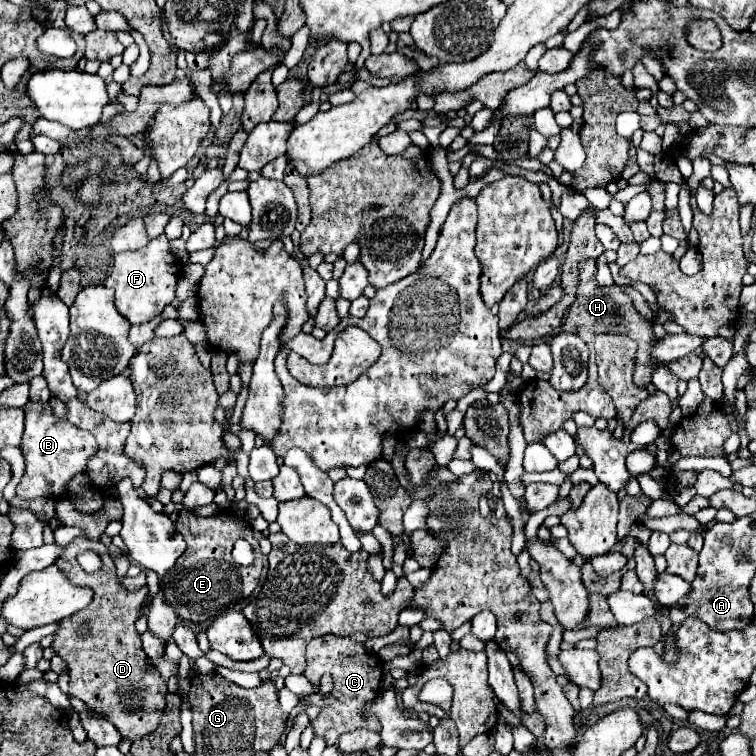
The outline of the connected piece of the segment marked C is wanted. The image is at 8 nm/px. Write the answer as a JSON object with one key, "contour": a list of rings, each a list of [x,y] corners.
{"contour":[[[324,635],[324,637],[316,637],[308,643],[306,649],[306,657],[308,657],[308,669],[304,671],[304,675],[308,677],[308,681],[318,687],[320,677],[324,673],[330,673],[334,679],[334,689],[330,697],[324,697],[326,705],[320,711],[320,717],[314,719],[310,725],[314,727],[314,735],[324,737],[328,745],[336,745],[338,737],[342,733],[366,727],[372,731],[380,731],[380,721],[376,721],[376,717],[364,717],[362,705],[366,701],[372,701],[378,691],[380,691],[380,679],[382,679],[382,661],[378,657],[378,663],[370,663],[368,655],[362,653],[358,655],[358,645],[348,639],[348,637],[336,637],[336,635]]]}

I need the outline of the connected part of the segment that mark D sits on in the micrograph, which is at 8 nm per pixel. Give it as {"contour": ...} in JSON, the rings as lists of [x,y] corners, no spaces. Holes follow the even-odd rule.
{"contour":[[[74,539],[68,547],[64,547],[64,555],[56,561],[56,565],[68,575],[72,583],[90,585],[94,589],[92,603],[70,619],[64,619],[52,643],[54,651],[66,661],[68,667],[68,695],[84,701],[86,707],[98,717],[112,721],[122,739],[138,741],[140,737],[156,731],[168,695],[166,681],[146,657],[140,635],[134,629],[138,609],[148,595],[148,585],[144,585],[140,591],[124,589],[116,577],[116,567],[108,547],[100,541]],[[86,549],[94,551],[102,559],[102,569],[98,573],[86,573],[76,561],[76,557]],[[82,625],[88,625],[88,633],[78,637],[78,627]]]}

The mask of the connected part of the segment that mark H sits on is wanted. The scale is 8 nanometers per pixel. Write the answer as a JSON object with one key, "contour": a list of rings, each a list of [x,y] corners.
{"contour":[[[582,261],[580,265],[580,285],[578,285],[578,293],[576,293],[576,301],[572,303],[572,307],[568,309],[560,331],[573,333],[579,336],[579,333],[593,333],[594,338],[597,333],[604,333],[604,329],[608,329],[610,333],[632,333],[632,339],[638,343],[638,371],[636,371],[636,379],[640,383],[640,387],[646,387],[652,379],[652,369],[656,369],[660,363],[652,361],[652,345],[656,341],[660,341],[654,331],[652,331],[652,321],[642,317],[632,303],[632,297],[628,293],[624,293],[624,289],[620,285],[612,285],[612,287],[600,287],[596,283],[596,263],[594,261]]]}

